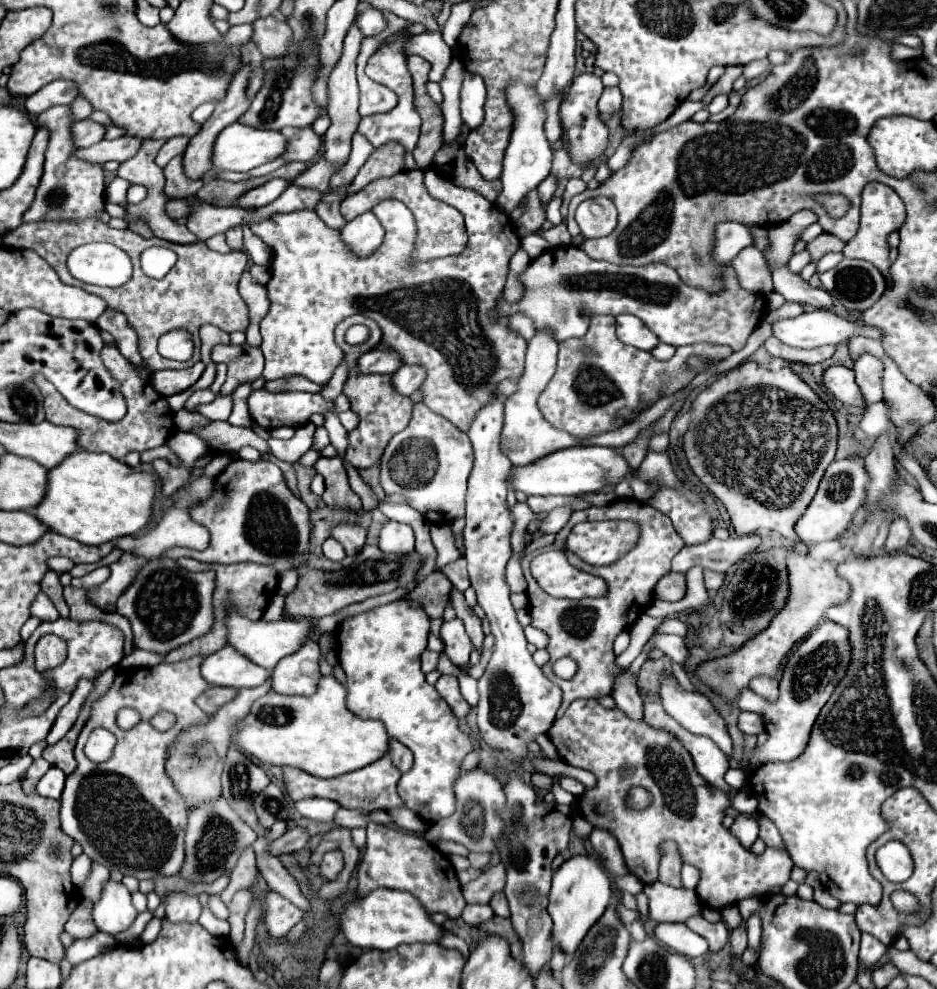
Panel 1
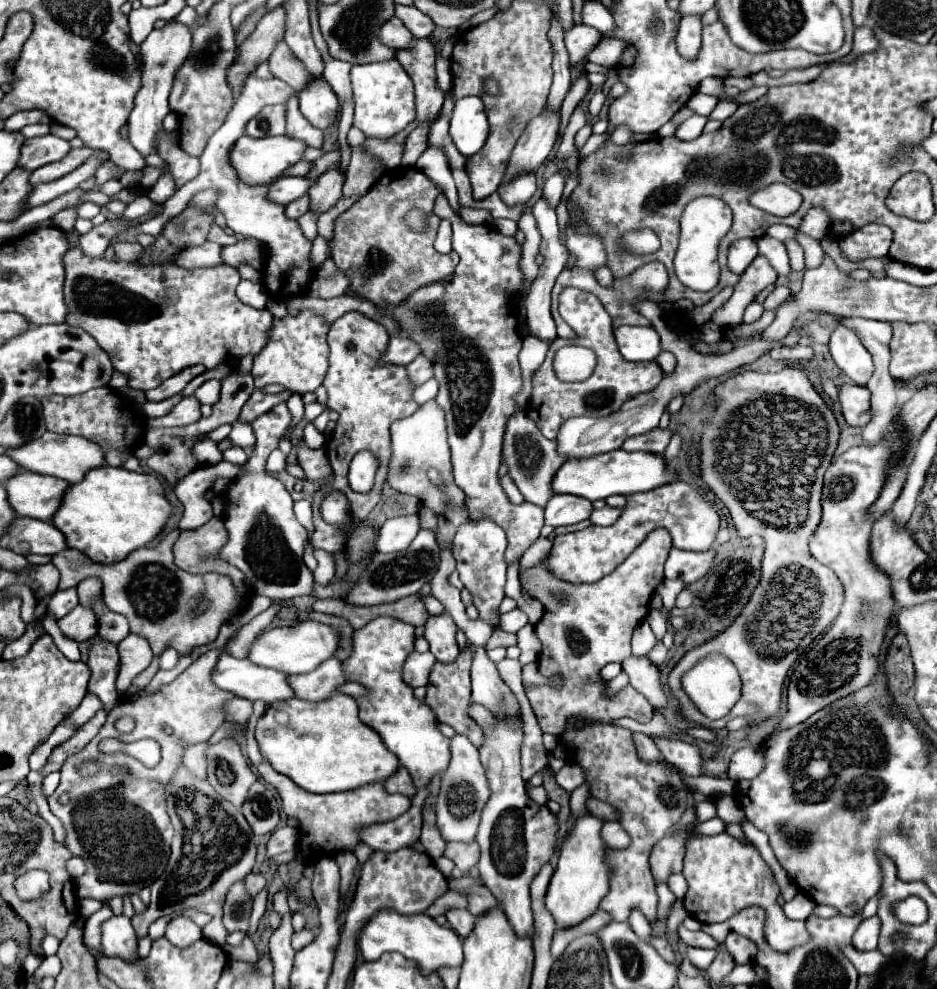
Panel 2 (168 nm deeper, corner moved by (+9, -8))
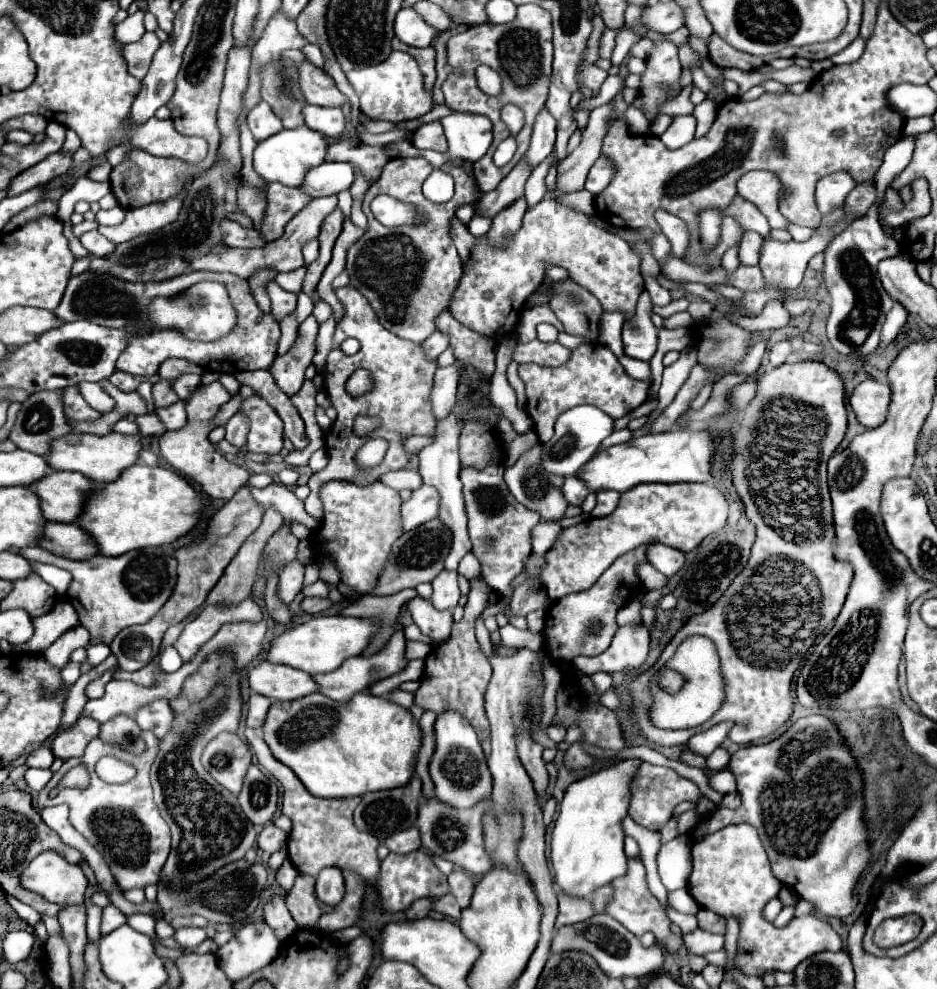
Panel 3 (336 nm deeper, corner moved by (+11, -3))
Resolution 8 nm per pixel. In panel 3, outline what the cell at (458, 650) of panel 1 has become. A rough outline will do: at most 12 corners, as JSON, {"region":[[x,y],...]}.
{"region":[[422,597],[410,601],[420,631],[442,645],[452,631],[452,613]]}

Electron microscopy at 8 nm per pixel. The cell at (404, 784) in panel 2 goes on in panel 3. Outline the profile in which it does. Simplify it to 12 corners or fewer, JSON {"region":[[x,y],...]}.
{"region":[[420,777],[366,793],[354,811],[360,831],[384,841],[416,825]]}

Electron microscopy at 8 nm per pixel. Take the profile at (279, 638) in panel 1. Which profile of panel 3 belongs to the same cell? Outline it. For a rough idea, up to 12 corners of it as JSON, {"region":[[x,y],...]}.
{"region":[[316,615],[270,645],[270,663],[310,675],[360,655],[370,619]]}

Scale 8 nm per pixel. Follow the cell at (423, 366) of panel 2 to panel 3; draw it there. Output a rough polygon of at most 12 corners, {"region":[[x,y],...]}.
{"region":[[434,331],[424,343],[424,355],[432,361],[448,347],[448,337]]}

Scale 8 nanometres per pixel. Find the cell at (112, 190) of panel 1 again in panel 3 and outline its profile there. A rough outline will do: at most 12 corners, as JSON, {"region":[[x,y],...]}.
{"region":[[110,163],[98,165],[88,173],[94,181],[108,181]]}

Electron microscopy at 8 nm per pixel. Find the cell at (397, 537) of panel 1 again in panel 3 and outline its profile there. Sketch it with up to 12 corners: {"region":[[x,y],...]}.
{"region":[[428,485],[400,507],[400,527],[410,531],[438,515],[438,493]]}

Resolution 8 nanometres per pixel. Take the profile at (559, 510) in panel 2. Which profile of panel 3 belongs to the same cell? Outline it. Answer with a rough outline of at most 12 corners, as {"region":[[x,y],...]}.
{"region":[[568,477],[562,493],[580,507],[590,491],[578,477]]}

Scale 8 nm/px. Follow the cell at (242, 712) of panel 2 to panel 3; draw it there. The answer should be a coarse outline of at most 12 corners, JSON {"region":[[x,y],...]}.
{"region":[[264,695],[248,699],[248,727],[262,727],[270,707]]}

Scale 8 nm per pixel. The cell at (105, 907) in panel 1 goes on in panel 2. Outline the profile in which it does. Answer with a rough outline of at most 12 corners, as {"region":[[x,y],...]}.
{"region":[[128,918],[102,926],[102,954],[138,962],[138,938]]}

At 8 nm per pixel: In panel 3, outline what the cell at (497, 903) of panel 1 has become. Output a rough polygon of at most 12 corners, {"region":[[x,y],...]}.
{"region":[[462,869],[448,875],[450,893],[458,905],[468,907],[474,887],[474,877]]}

